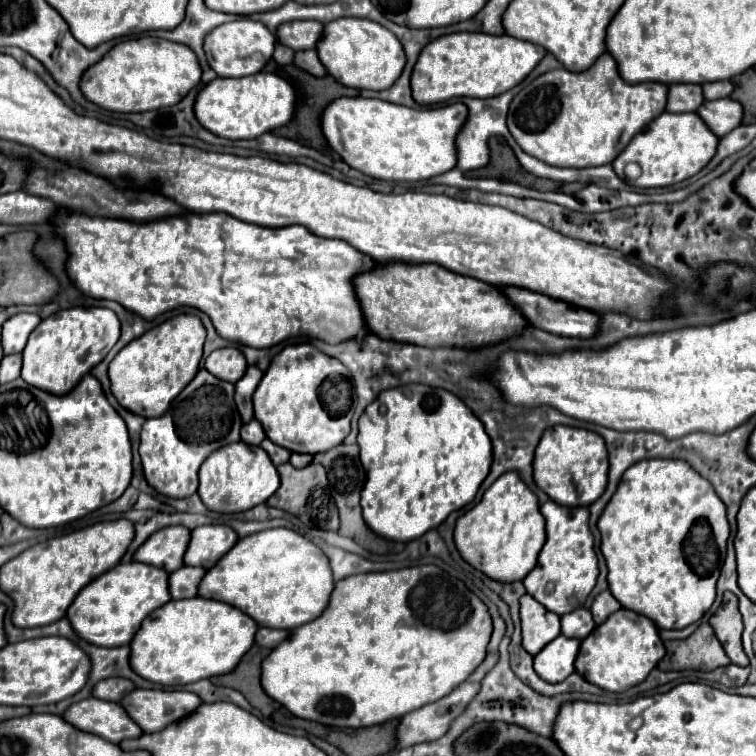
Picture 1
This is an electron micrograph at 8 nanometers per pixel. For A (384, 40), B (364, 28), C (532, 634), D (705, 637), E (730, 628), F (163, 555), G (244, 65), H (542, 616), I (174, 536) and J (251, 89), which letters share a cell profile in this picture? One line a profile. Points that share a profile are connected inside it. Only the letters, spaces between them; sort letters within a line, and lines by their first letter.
A B
C H
D
E
F I
G
J

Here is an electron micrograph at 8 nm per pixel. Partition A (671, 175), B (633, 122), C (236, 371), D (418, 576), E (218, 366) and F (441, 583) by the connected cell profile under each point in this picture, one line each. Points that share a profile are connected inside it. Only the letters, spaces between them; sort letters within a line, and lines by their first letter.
A
B
C E
D F

